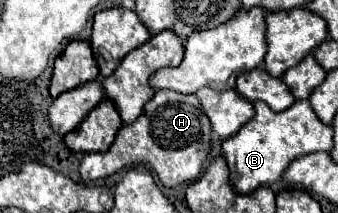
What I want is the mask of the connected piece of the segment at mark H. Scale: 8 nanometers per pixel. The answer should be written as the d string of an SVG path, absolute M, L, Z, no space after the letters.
M159 90L145 104L141 116L133 124L121 126L107 152L85 154L79 166L81 180L93 182L119 172L123 166L149 162L149 168L155 170L159 182L165 188L175 188L177 184L199 178L203 162L209 154L209 142L211 142L211 124L205 112L201 110L197 96Z

